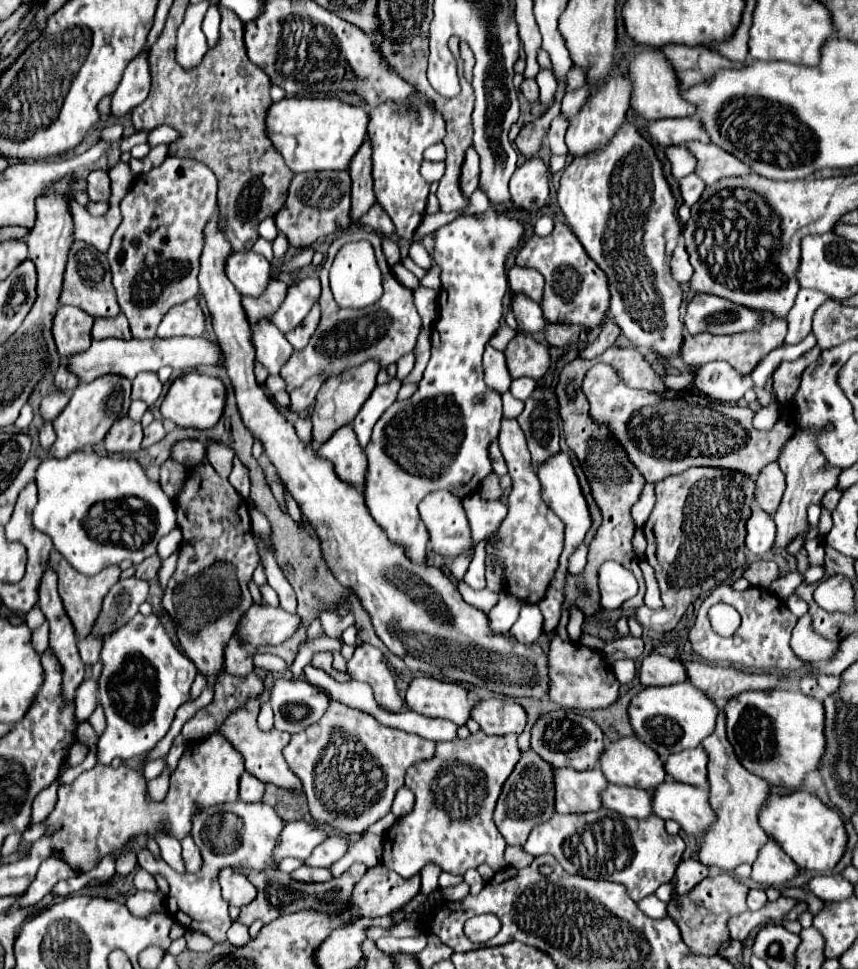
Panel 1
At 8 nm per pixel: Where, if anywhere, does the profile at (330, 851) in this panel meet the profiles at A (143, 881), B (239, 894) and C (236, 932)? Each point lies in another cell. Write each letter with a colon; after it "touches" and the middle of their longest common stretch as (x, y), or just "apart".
A: apart
B: apart
C: apart

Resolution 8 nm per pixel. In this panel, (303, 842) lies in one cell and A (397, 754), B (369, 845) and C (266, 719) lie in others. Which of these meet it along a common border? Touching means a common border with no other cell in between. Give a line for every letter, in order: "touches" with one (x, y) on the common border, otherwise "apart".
A: touches (324, 825)
B: apart
C: apart

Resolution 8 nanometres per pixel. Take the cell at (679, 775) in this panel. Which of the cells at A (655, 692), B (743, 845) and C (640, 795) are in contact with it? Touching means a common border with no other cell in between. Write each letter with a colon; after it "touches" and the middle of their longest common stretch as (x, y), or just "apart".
A: touches (680, 751)
B: touches (706, 763)
C: apart

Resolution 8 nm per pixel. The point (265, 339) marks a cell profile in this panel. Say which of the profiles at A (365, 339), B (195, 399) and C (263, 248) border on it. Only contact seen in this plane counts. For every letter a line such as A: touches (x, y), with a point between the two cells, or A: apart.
A: touches (286, 361)
B: apart
C: apart

